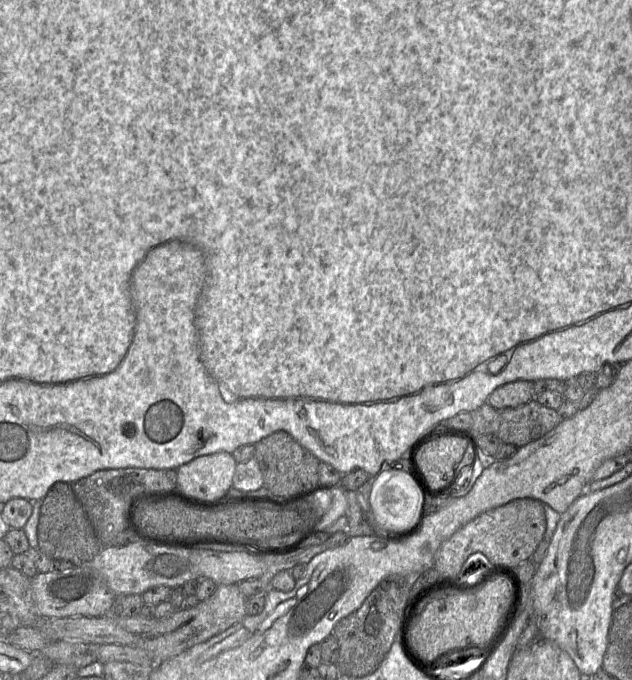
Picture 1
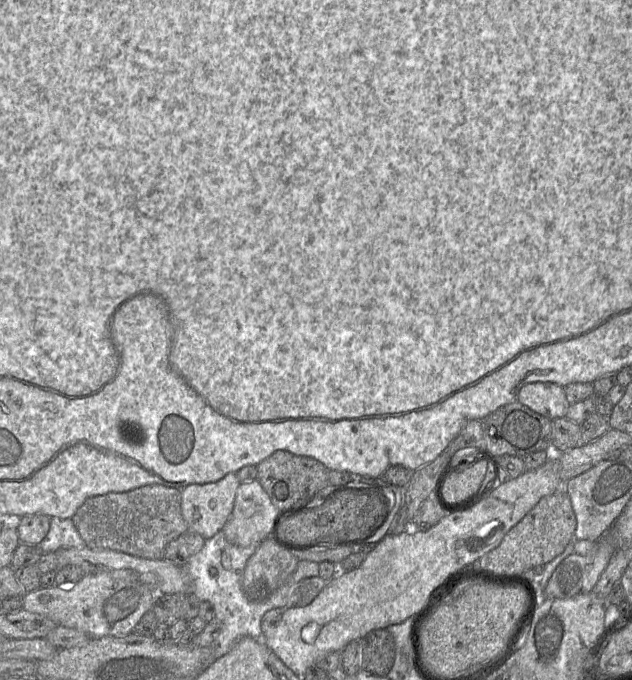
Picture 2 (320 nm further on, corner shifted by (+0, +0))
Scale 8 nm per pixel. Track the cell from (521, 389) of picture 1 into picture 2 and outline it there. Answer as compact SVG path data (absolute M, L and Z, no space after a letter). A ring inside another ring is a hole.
M533 382L522 385L516 400L550 420L566 416L570 406L564 388L551 382Z

